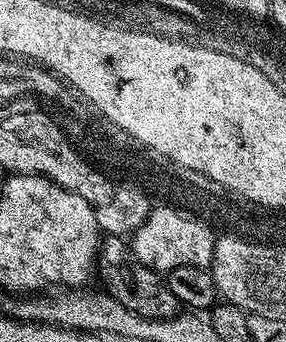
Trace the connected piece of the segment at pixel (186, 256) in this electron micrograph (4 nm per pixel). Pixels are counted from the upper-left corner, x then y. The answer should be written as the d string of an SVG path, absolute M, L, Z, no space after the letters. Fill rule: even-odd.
M156 205L149 212L145 224L141 224L141 228L137 228L135 233L130 235L129 253L141 264L160 272L181 268L181 264L210 267L216 237L214 229L205 223L197 224L196 221L190 221L183 211L174 205Z

